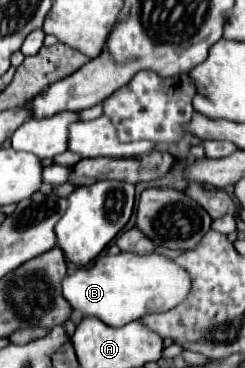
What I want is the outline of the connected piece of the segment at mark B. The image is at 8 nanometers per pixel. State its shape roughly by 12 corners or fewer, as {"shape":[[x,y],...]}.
{"shape":[[99,255],[61,281],[73,311],[123,327],[179,305],[169,257]]}

